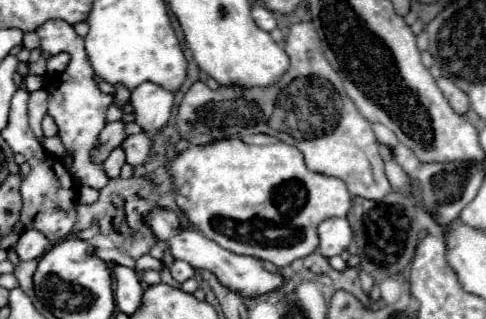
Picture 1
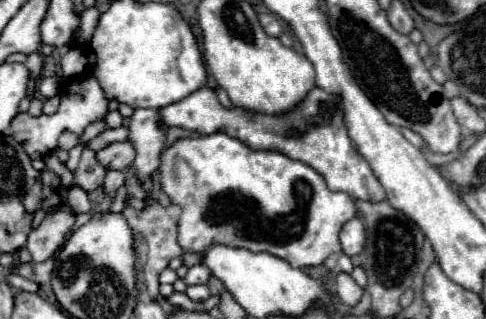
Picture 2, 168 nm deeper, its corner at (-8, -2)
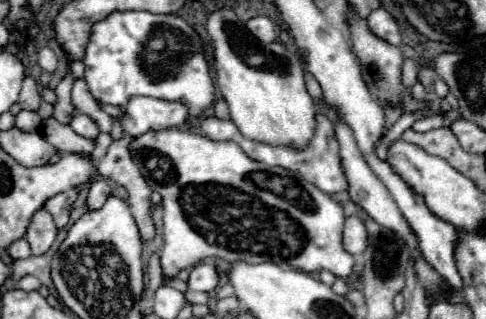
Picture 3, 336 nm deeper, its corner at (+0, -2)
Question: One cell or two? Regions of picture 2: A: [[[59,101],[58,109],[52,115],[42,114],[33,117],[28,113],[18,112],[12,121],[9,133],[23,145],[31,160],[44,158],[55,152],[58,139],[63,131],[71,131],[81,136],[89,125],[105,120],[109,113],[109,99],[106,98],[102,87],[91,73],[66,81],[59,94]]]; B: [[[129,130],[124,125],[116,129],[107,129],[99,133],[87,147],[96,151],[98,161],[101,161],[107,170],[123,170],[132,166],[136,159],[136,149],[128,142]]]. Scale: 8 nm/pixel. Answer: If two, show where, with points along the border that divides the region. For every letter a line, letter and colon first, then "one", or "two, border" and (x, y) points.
A: one
B: two, border (127, 140), (110, 142), (97, 152)

